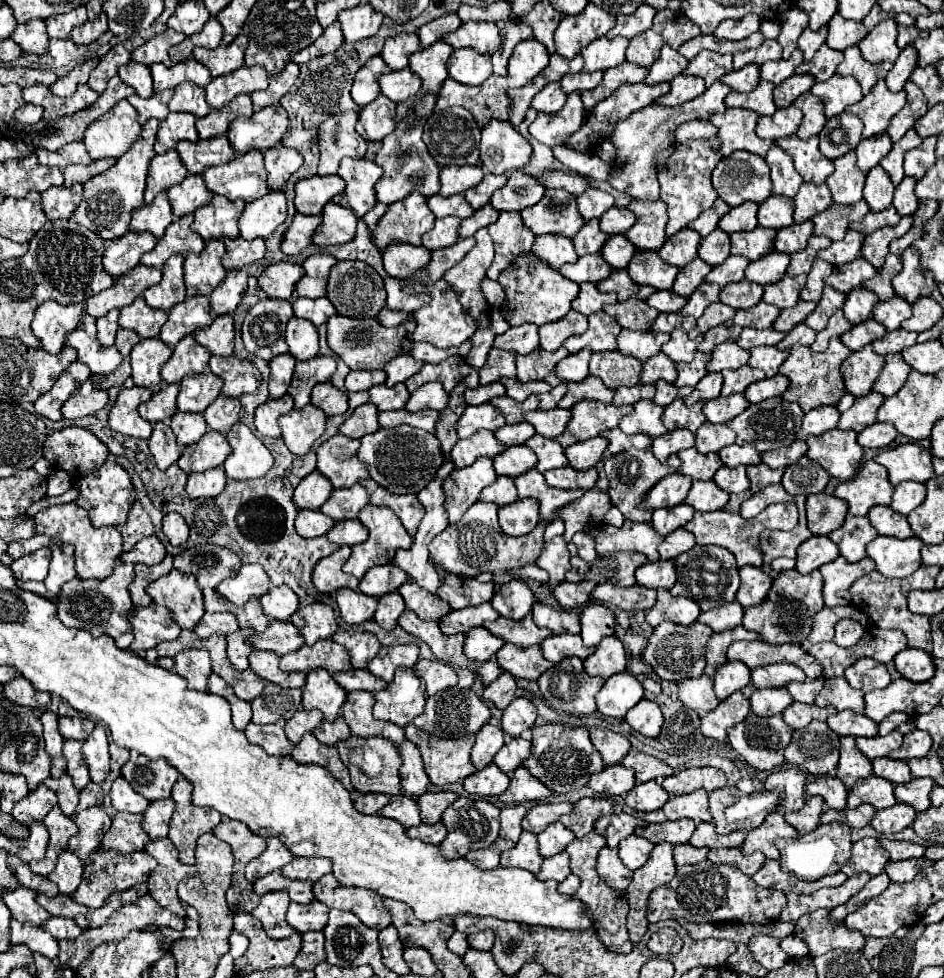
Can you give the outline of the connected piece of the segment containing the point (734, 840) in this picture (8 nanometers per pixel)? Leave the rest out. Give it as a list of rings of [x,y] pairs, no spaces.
[[[699,823],[693,837],[689,839],[689,843],[693,847],[741,847],[743,845],[743,837],[745,833],[729,833],[729,835],[719,835],[715,831],[713,823]]]

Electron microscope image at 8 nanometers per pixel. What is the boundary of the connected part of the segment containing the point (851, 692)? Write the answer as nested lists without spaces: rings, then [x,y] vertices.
[[[833,677],[833,679],[823,681],[823,689],[819,691],[815,703],[821,707],[833,705],[837,711],[851,709],[855,713],[863,713],[865,709],[863,693],[853,689],[845,677]]]

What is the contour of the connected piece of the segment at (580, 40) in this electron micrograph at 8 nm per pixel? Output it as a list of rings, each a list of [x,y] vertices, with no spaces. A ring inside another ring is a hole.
[[[589,3],[579,15],[563,15],[555,31],[555,53],[573,59],[591,41],[603,37],[615,23],[615,17],[595,3]]]

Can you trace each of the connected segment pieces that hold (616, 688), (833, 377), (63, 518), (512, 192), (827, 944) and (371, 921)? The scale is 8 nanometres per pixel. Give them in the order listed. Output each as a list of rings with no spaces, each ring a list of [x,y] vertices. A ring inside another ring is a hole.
[[[627,671],[611,675],[597,693],[597,709],[607,717],[623,719],[625,713],[643,699],[641,683]]]
[[[833,337],[829,341],[829,347],[823,353],[815,353],[811,351],[811,347],[805,347],[805,345],[793,345],[789,349],[787,361],[781,365],[781,371],[779,371],[781,375],[787,375],[791,379],[791,385],[783,393],[783,399],[799,403],[799,407],[805,413],[821,405],[835,405],[845,393],[845,383],[843,383],[839,367],[849,355],[851,355],[851,349],[845,347],[839,337]]]
[[[75,503],[53,505],[35,515],[35,529],[41,535],[51,535],[59,541],[71,543],[75,547],[75,561],[77,561],[77,577],[79,579],[105,579],[111,575],[115,561],[123,551],[121,533],[115,527],[93,527],[89,515],[83,507]]]
[[[513,171],[505,187],[491,195],[491,205],[497,211],[523,211],[533,207],[545,195],[545,187],[527,173]]]
[[[811,911],[803,915],[795,925],[795,935],[809,945],[813,957],[837,947],[861,951],[865,945],[865,937],[857,931],[849,931],[845,921],[833,923],[831,911]]]
[[[327,873],[323,875],[315,887],[313,893],[317,901],[325,903],[329,909],[341,909],[351,911],[359,917],[361,923],[373,929],[385,929],[391,925],[391,915],[383,907],[383,897],[361,887],[343,887],[337,885],[337,879]]]

